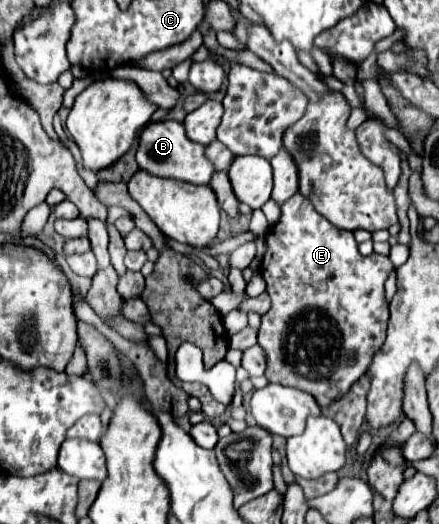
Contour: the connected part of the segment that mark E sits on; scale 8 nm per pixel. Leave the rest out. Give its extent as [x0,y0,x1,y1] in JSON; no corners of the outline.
[257,194,393,406]

